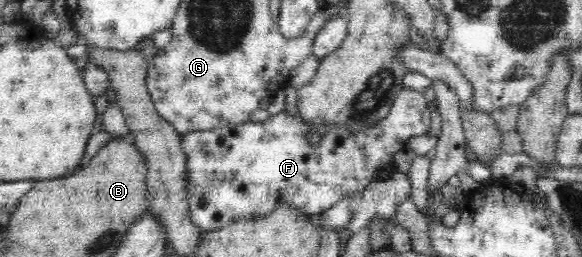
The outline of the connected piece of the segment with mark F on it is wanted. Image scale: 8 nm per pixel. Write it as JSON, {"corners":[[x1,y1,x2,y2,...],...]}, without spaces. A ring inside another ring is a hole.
{"corners":[[403,88,384,120,353,137,339,127,321,133,317,127,301,121,299,116,289,116,285,111,264,122,250,121,237,127,187,134,182,138,182,146,187,155,190,221,206,232,223,228,235,220,253,220,267,216,279,205,293,207,310,216,325,212,337,202,362,194,370,182,388,179,395,172,393,155,401,150,408,150,409,138,429,133,432,111,421,92],[315,132,319,133,322,141,318,147,313,148,307,137]]}

